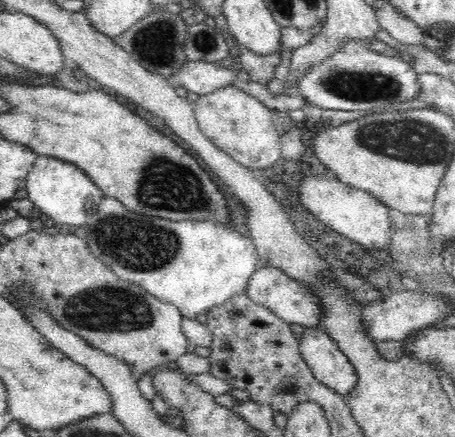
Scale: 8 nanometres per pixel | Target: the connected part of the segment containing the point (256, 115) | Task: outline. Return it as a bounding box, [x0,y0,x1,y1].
[193,86,281,171]

